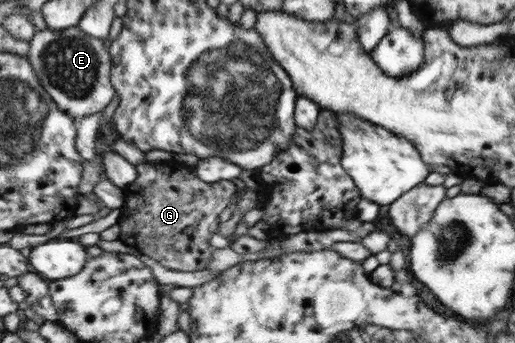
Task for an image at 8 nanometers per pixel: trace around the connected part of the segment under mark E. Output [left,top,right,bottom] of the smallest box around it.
[30,26,118,120]

